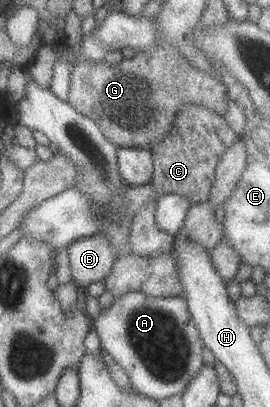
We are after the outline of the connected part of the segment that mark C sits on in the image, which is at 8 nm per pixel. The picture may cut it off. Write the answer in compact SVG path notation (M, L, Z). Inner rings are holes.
M201 104L180 106L171 120L169 132L161 138L161 142L155 142L149 149L152 157L150 180L155 187L156 196L165 193L178 194L190 204L207 201L219 156L237 140L239 135L213 110Z

